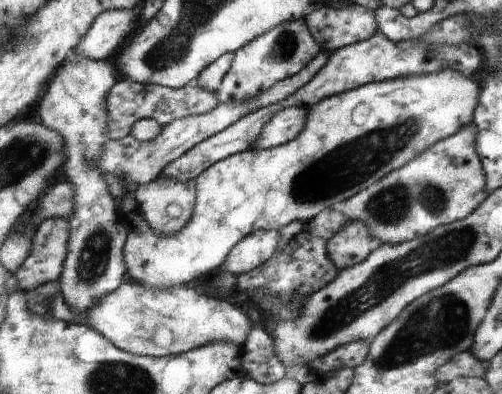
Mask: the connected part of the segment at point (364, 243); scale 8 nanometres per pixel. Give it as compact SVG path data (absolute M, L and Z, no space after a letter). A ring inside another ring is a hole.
M356 220L340 228L332 239L327 240L327 252L339 271L366 260L380 244L378 239L371 236L364 221Z

